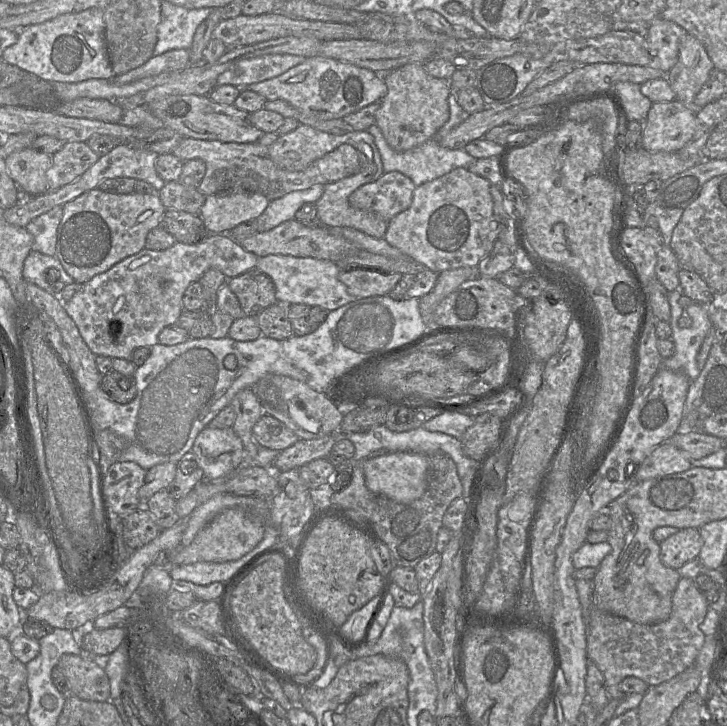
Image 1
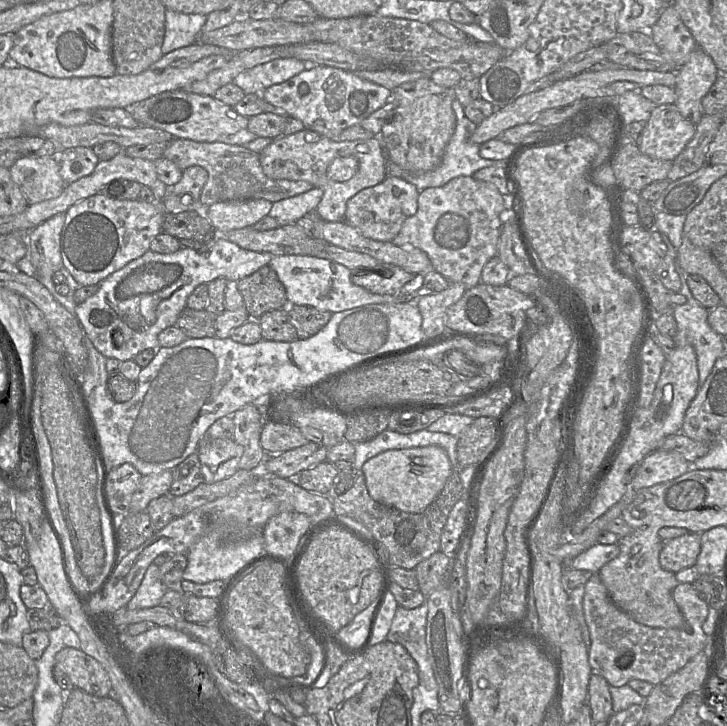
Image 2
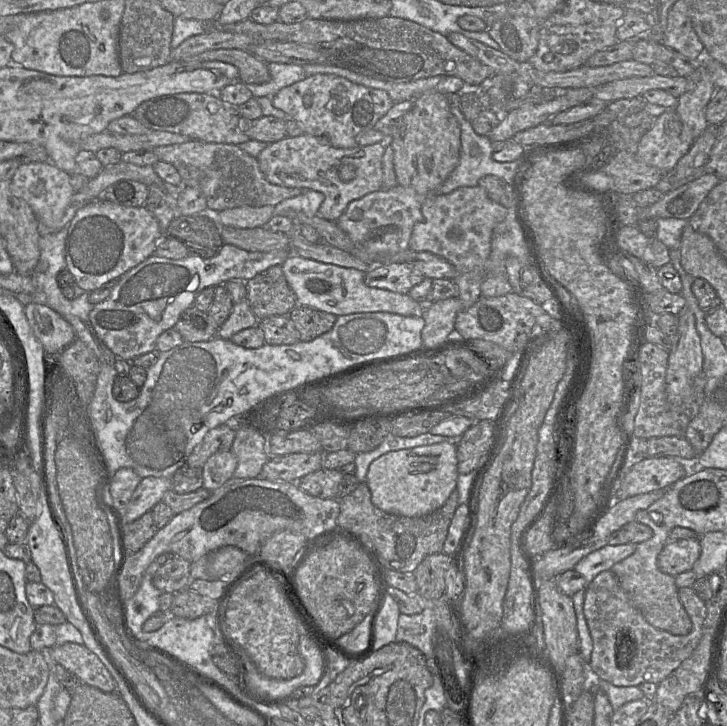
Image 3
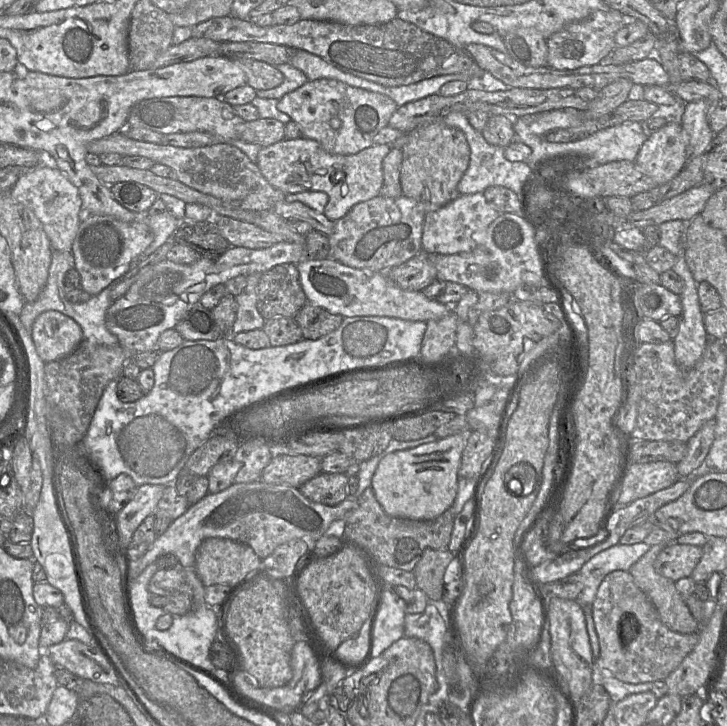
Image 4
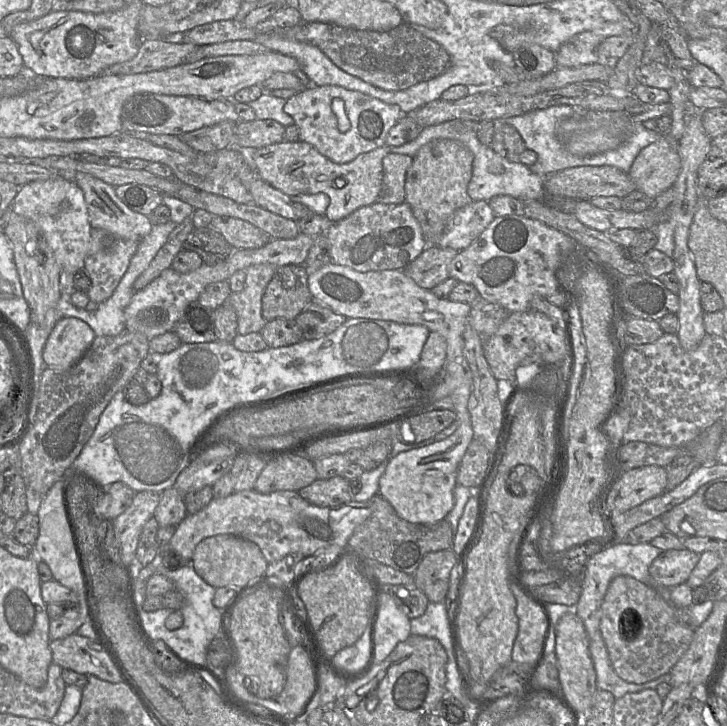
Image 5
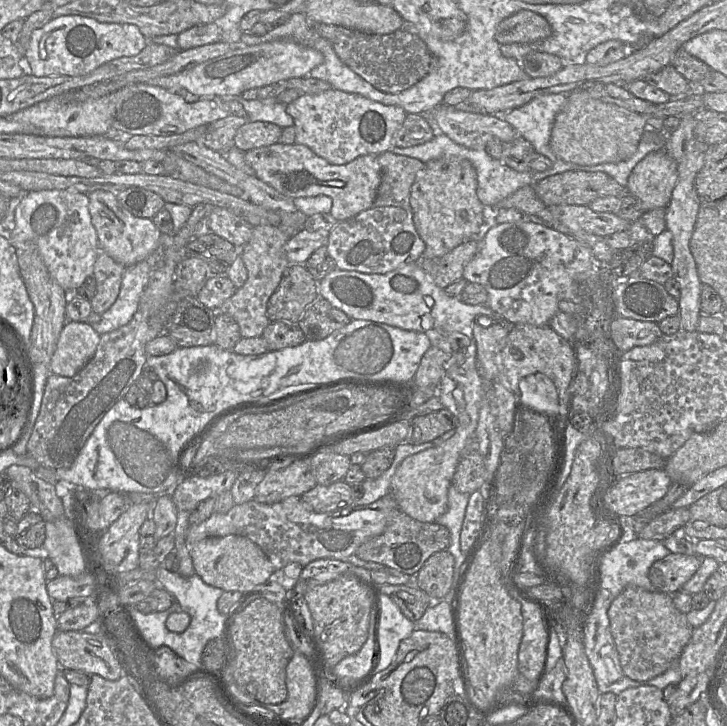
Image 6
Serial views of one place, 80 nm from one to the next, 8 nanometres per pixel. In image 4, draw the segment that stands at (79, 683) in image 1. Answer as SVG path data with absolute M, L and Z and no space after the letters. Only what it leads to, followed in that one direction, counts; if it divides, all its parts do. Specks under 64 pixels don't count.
M65 638L42 650L55 666L61 666L80 678L122 686L108 658L95 643L94 646L88 646L76 639Z

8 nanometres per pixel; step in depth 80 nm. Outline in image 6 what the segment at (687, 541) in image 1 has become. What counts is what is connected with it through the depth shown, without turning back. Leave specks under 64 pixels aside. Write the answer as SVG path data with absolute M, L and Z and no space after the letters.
M670 553L652 564L649 579L658 591L676 593L697 572L702 558L699 555Z

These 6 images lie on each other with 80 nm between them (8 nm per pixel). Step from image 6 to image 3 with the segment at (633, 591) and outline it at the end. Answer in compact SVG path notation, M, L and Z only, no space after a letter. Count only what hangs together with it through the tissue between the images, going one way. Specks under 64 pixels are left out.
M611 570L599 573L587 585L584 599L584 615L593 640L591 670L615 686L638 686L644 682L659 684L663 681L692 655L702 639L707 616L705 602L692 587L679 588L678 596L693 624L692 632L684 636L653 627L622 589L616 575Z

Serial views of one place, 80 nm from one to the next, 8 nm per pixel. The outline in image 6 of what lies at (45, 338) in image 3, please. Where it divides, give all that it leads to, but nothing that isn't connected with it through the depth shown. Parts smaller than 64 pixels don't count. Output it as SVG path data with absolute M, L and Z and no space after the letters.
M68 320L50 362L50 372L72 377L93 357L101 335L89 323Z

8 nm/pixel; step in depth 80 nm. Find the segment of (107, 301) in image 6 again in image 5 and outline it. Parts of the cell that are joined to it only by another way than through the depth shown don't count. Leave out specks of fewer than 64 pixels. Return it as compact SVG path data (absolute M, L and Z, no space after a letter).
M92 228L83 271L91 280L86 294L97 304L111 297L127 271L138 241L117 237L105 230Z

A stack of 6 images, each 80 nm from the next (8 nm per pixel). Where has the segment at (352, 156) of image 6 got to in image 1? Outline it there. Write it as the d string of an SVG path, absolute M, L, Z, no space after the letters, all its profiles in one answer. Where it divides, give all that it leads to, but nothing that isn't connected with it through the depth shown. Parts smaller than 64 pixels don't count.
M320 55L305 58L302 63L290 68L277 77L237 88L240 92L244 90L254 91L266 100L286 101L308 115L321 120L342 119L344 116L358 112L370 104L379 103L387 93L385 82L375 72Z

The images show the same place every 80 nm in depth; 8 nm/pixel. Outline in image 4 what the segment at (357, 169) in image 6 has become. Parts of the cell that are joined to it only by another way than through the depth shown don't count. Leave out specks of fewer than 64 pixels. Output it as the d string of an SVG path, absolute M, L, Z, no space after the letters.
M300 137L283 139L260 149L257 166L265 179L286 194L321 191L328 195L323 214L336 222L357 203L380 195L383 185L383 159L391 145L374 144L356 154L338 155L327 152L317 141Z

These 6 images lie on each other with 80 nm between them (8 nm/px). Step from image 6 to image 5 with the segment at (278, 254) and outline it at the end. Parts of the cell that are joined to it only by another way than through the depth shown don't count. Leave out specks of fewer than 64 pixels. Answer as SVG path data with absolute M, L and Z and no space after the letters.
M252 265L246 269L246 281L242 291L232 293L227 302L233 307L238 319L238 334L261 333L266 324L261 303L265 289L274 276L277 266Z

